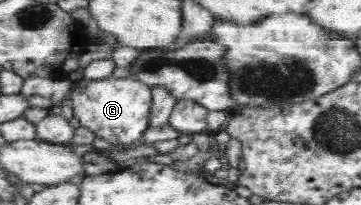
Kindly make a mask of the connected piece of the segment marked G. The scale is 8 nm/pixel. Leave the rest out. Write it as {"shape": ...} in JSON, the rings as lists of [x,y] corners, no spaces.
{"shape":[[[130,76],[87,80],[85,77],[77,88],[72,89],[73,115],[80,125],[88,127],[100,140],[118,152],[128,151],[130,147],[144,141],[144,133],[150,127],[153,97],[151,87]]]}

